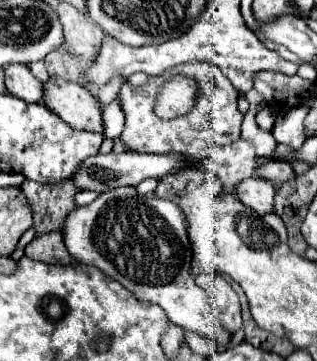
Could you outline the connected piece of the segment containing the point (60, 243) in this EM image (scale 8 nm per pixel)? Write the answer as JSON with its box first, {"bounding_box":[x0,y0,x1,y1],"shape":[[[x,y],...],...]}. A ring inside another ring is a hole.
{"bounding_box":[24,231,76,265],"shape":[[[58,231],[34,237],[32,243],[26,245],[24,255],[28,259],[36,259],[36,261],[42,261],[42,263],[62,263],[62,265],[76,263],[68,255],[68,249],[64,245],[64,235],[58,233]]]}

